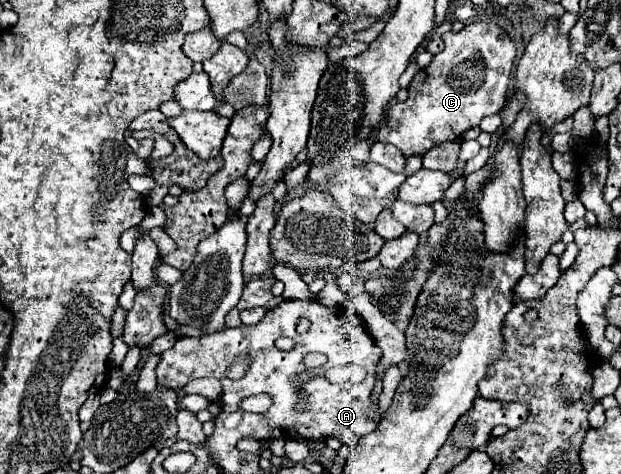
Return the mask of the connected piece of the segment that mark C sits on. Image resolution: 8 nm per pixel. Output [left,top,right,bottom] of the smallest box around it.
[376,20,514,158]

